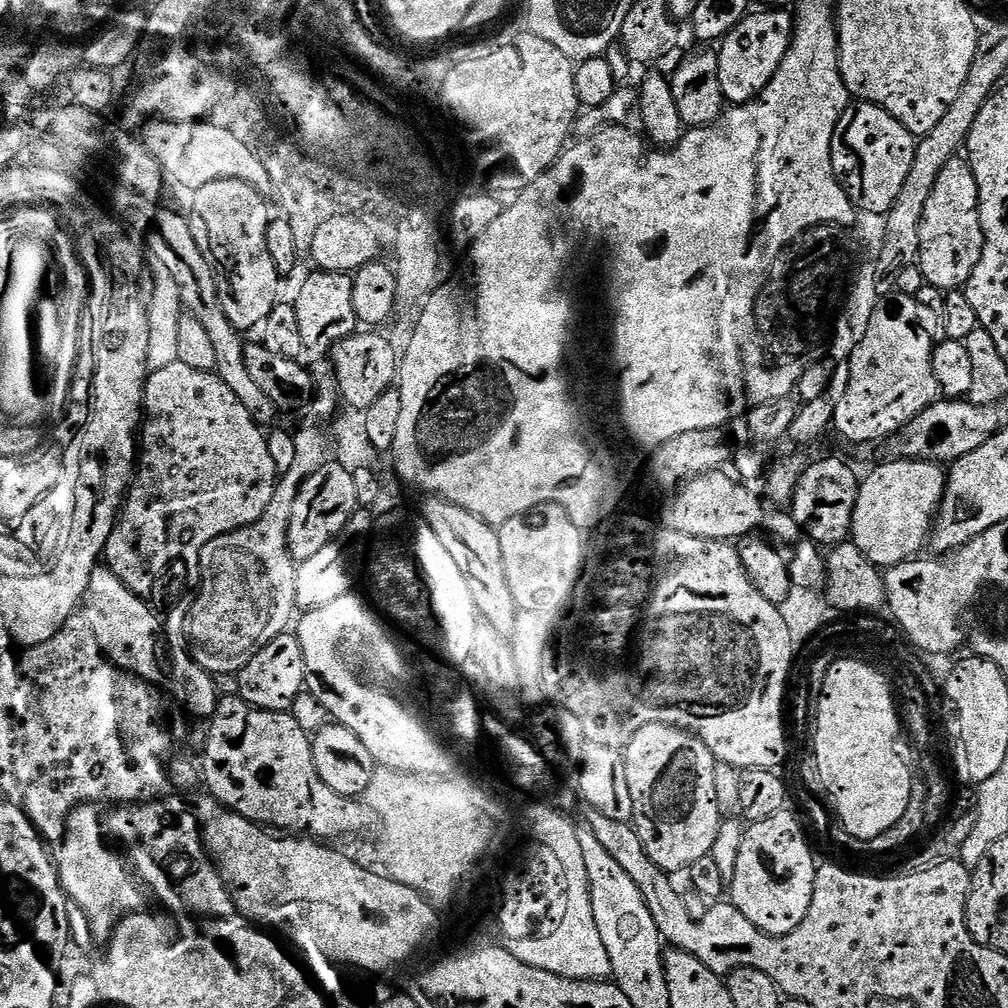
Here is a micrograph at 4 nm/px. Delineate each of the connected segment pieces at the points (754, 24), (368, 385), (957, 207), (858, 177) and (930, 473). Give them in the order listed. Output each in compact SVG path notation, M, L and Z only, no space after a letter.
M788 10L749 11L734 30L726 33L719 41L716 57L718 58L718 82L722 82L722 94L729 105L745 104L753 100L778 74L782 58L792 44L794 16Z
M357 330L351 336L342 338L332 347L332 372L337 392L345 405L357 408L363 414L386 390L398 380L398 348L376 330Z
M954 158L938 174L938 182L926 202L921 224L918 265L925 284L945 290L960 290L967 284L982 254L984 231L980 221L978 182L967 159Z
M863 102L853 103L842 114L838 126L834 130L832 143L832 169L842 181L853 205L862 211L874 211L875 214L887 214L891 211L906 182L906 174L910 174L910 166L914 162L914 154L918 140L911 132L895 120L889 112L882 110L877 104Z
M895 458L885 459L885 464L880 464L868 477L863 477L860 493L858 494L858 502L856 503L856 509L854 510L854 518L852 519L852 535L850 537L851 543L858 546L858 550L862 550L862 554L866 554L866 558L870 558L870 562L876 565L877 568L881 570L887 570L893 568L895 564L901 564L907 560L919 557L920 552L929 543L930 537L932 535L933 521L936 519L940 504L943 502L944 498L944 485L946 483L946 472L939 463L933 462L931 460L898 460Z

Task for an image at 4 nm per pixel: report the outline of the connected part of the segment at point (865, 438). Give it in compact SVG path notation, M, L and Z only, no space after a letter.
M891 294L883 297L870 321L866 336L858 343L852 357L847 361L850 366L850 386L838 402L835 431L840 431L844 440L852 444L876 444L887 441L901 432L922 410L926 410L937 399L938 389L932 365L934 339L924 329L920 321L922 309L915 296Z

